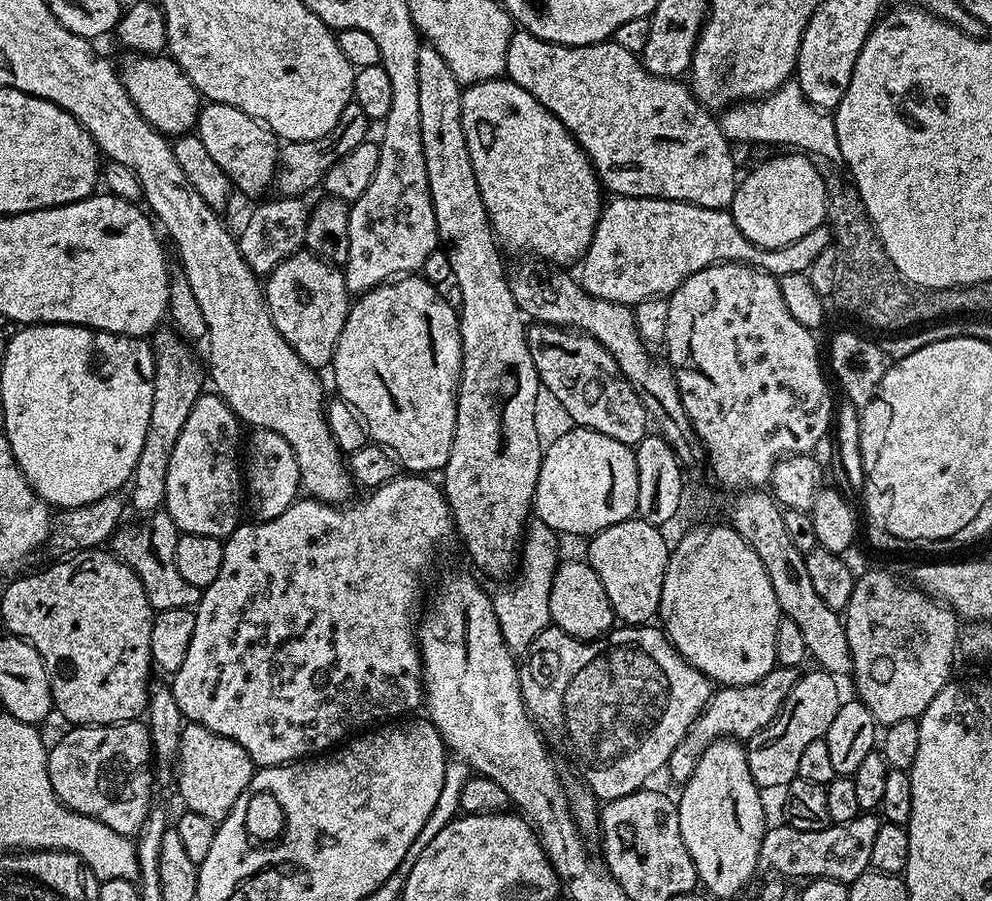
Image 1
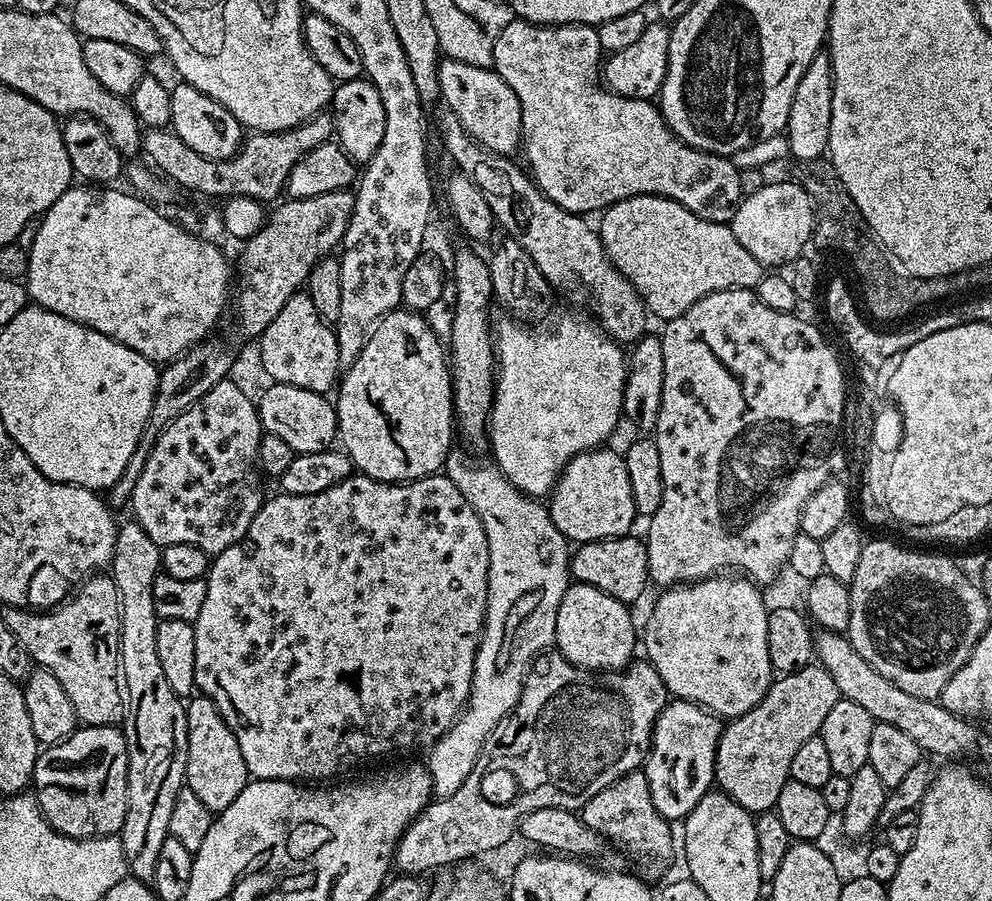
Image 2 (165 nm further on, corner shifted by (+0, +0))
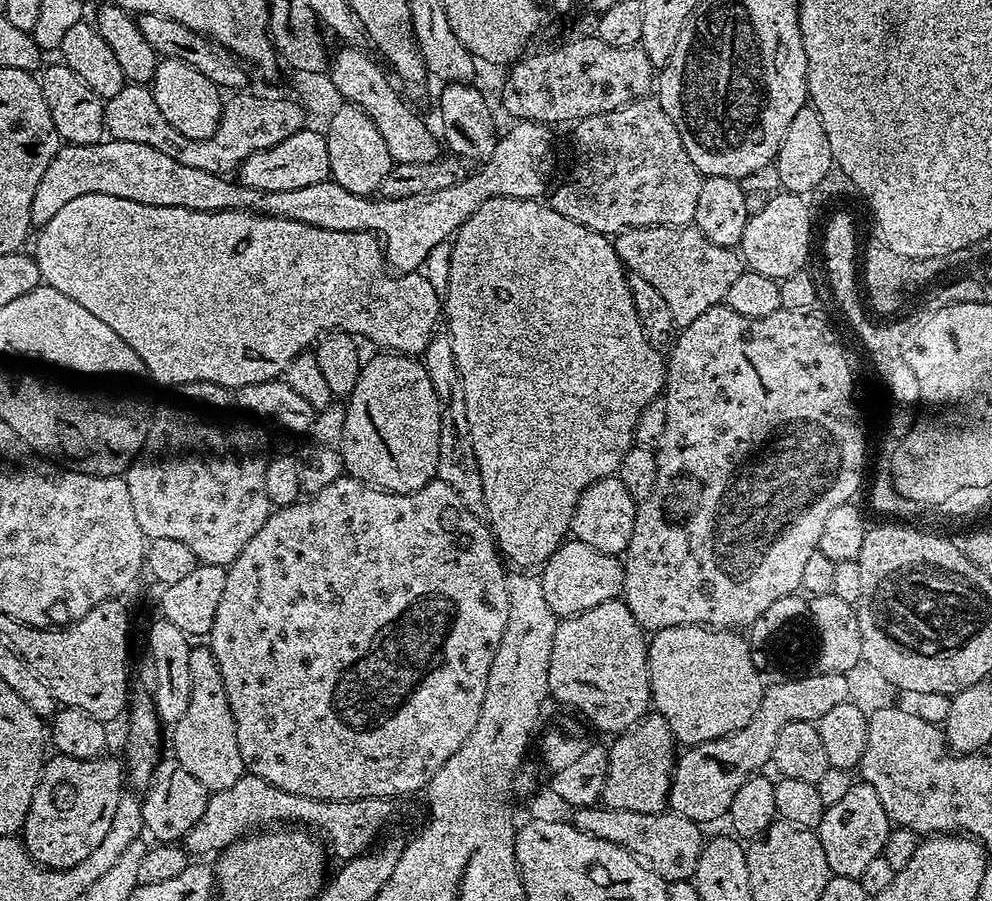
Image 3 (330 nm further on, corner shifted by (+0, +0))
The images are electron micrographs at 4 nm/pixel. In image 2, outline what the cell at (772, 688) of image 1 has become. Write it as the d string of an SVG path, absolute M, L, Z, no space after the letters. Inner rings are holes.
M669 699L658 714L652 726L650 747L642 770L646 774L654 810L665 820L683 821L713 787L716 778L716 747L721 731L721 717L685 700Z

